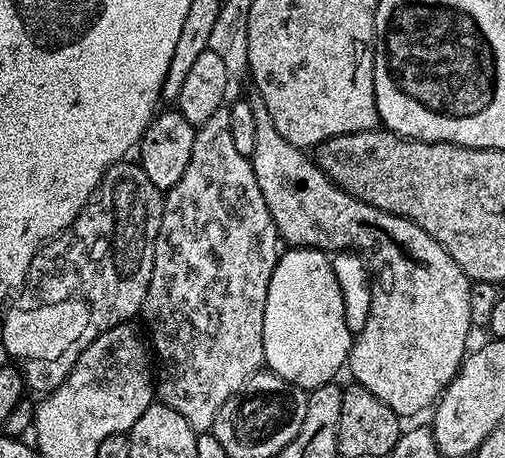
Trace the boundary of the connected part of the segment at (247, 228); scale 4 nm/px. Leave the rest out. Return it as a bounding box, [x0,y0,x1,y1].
[140,107,279,434]

